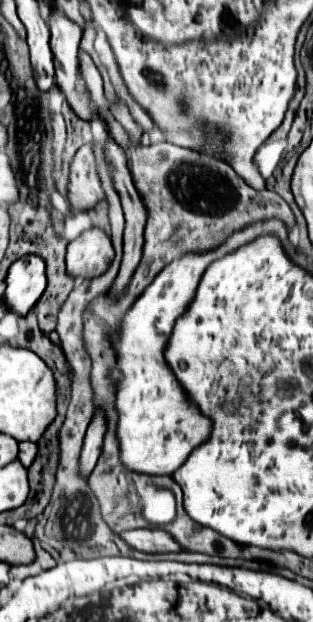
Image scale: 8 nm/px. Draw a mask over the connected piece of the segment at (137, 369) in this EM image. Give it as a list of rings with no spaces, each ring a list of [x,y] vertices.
[[[269,218],[269,220],[259,220],[253,224],[247,224],[245,228],[233,232],[221,246],[205,250],[205,252],[185,252],[185,256],[179,256],[177,260],[169,262],[157,276],[155,280],[145,288],[145,292],[133,302],[133,306],[123,314],[121,324],[115,332],[107,332],[105,340],[109,342],[109,346],[115,350],[115,362],[117,362],[117,376],[115,376],[115,410],[119,414],[117,420],[117,442],[119,442],[119,460],[121,464],[129,470],[129,472],[137,472],[137,474],[171,474],[173,470],[177,470],[177,466],[181,466],[187,456],[191,454],[191,450],[195,446],[201,444],[201,440],[205,440],[211,432],[211,420],[201,416],[199,408],[195,404],[191,404],[185,396],[185,392],[181,390],[179,382],[175,380],[173,372],[169,370],[169,366],[165,364],[165,344],[171,336],[173,324],[175,320],[185,312],[187,304],[193,300],[201,272],[205,272],[207,264],[219,256],[225,256],[227,252],[233,252],[235,248],[255,240],[261,234],[275,234],[279,236],[283,248],[293,256],[293,246],[289,242],[289,230],[285,228],[285,224],[281,224],[281,220],[277,218]]]

